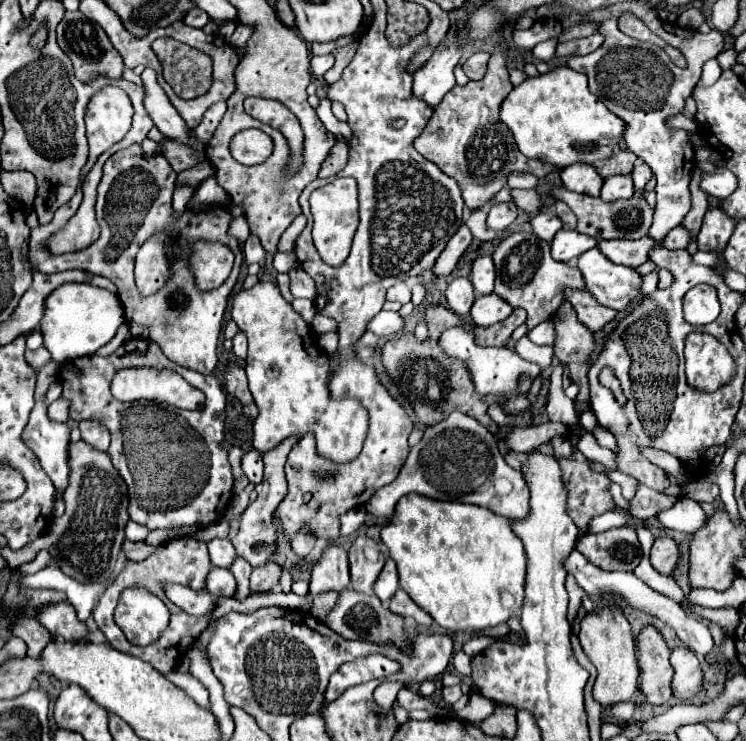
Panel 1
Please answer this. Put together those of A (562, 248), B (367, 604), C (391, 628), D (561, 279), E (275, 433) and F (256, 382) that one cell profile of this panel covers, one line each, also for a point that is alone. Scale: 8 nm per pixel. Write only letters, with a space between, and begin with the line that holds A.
A
B C
D
E F

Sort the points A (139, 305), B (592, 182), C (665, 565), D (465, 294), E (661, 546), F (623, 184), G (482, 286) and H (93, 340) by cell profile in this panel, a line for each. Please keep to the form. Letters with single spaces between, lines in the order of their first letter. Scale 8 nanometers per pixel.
A
B
C E
D
F
G
H

